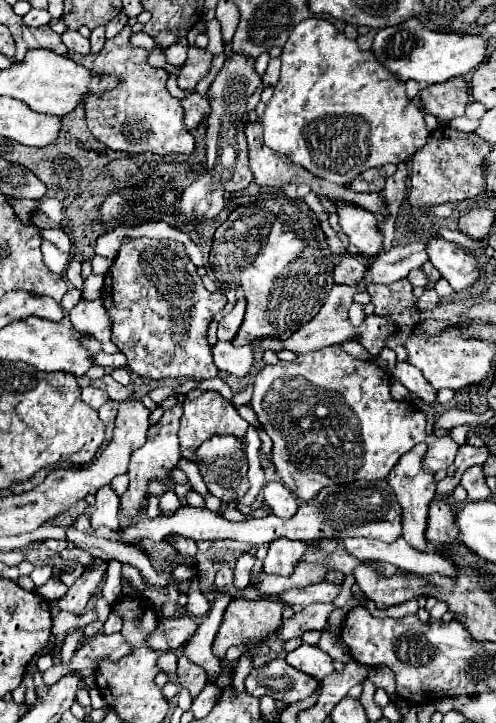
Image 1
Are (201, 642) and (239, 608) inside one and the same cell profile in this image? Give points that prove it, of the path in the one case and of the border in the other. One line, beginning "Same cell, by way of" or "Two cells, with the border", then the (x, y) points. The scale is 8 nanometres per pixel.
Two cells, with the border (221, 659), (213, 652), (212, 647), (214, 639), (217, 637), (217, 632), (221, 627), (226, 607), (229, 606), (232, 599)

